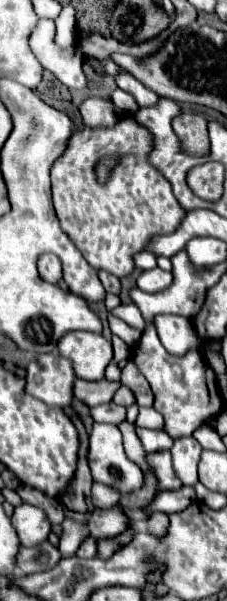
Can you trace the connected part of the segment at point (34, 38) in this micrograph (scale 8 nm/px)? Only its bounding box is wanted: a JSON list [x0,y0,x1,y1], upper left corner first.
[31,20,87,89]

